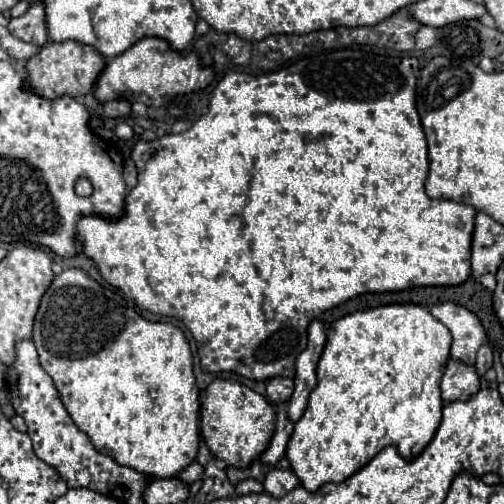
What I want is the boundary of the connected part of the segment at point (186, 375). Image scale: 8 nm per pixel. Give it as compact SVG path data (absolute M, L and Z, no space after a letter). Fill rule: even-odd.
M65 269L55 275L41 299L31 341L35 343L39 363L53 379L67 413L73 423L89 435L97 451L109 455L119 465L157 479L171 479L195 461L199 449L199 401L193 377L193 357L181 329L169 323L145 321L119 289L99 285L81 269Z

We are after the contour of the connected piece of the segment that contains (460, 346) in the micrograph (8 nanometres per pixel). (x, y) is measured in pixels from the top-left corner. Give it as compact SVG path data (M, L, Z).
M439 303L431 307L431 313L451 331L453 345L451 357L463 363L475 363L477 349L487 341L487 333L475 313L463 305Z

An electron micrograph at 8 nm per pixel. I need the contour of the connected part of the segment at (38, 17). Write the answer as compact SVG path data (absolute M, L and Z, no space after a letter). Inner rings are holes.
M35 1L25 15L11 19L9 31L11 31L13 37L17 37L25 43L33 43L37 47L45 45L49 41L47 25L45 25L45 3Z

